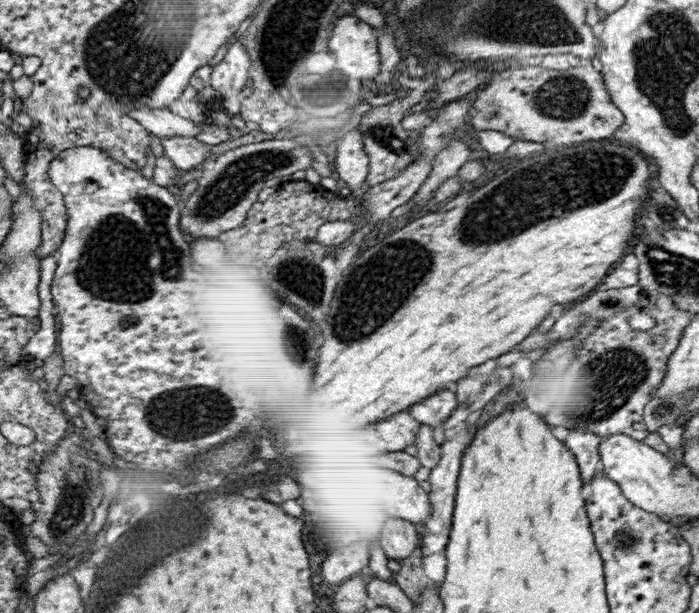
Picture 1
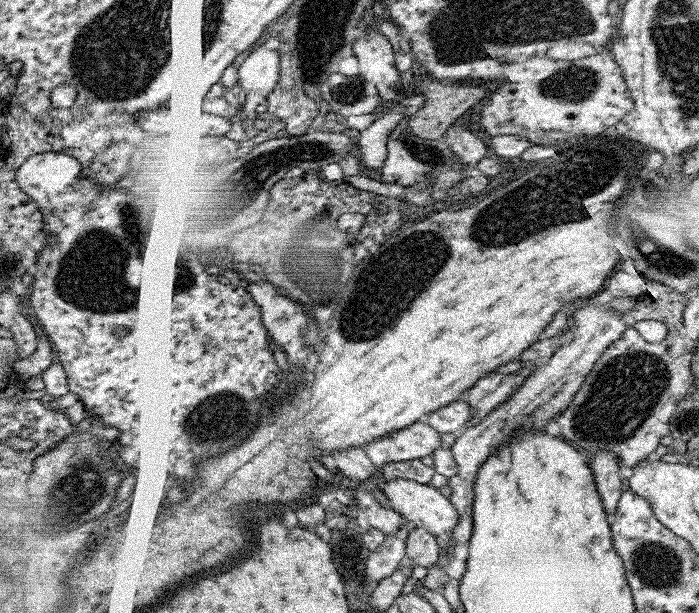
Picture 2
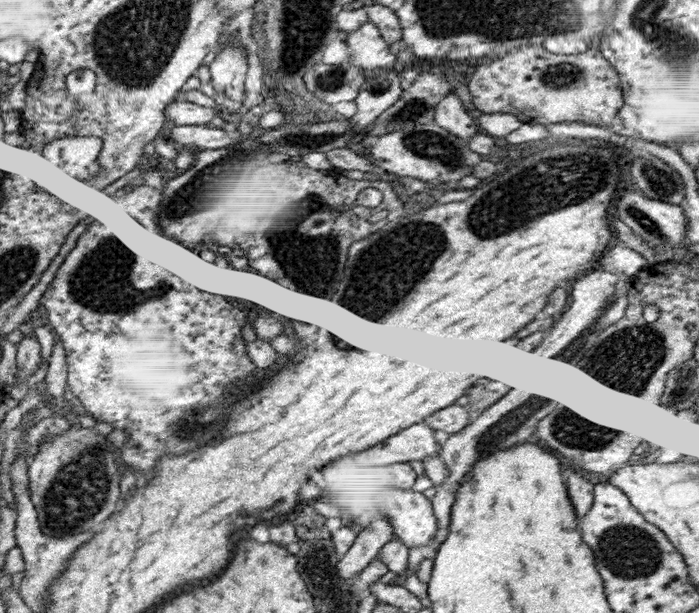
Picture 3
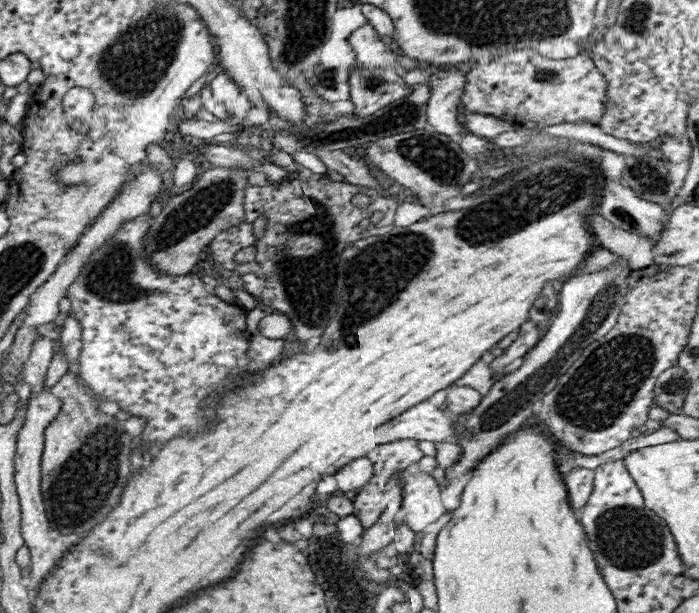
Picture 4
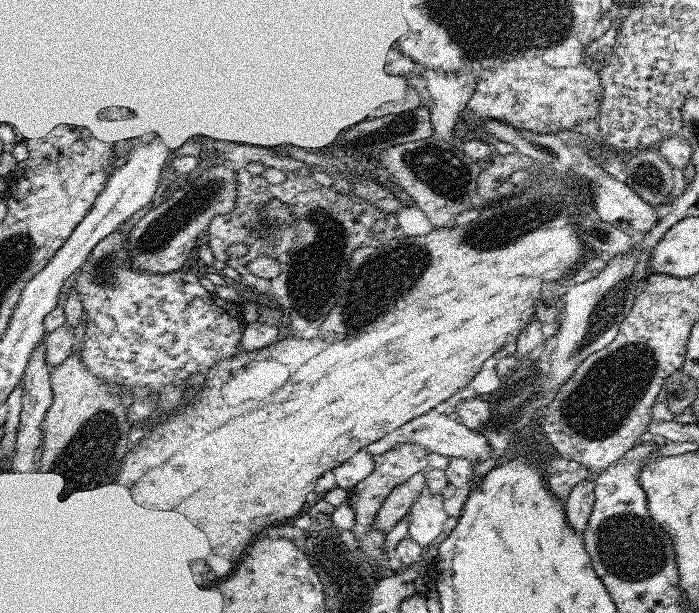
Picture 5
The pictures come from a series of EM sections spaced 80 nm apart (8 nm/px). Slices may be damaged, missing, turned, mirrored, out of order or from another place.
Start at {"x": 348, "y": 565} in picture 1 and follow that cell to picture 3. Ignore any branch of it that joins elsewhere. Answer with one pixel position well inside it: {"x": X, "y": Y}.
{"x": 368, "y": 544}

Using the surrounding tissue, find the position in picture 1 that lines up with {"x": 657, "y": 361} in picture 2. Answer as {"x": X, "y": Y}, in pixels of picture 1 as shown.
{"x": 641, "y": 354}

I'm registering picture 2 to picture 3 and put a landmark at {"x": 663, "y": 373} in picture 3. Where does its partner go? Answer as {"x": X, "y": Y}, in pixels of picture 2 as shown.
{"x": 670, "y": 398}

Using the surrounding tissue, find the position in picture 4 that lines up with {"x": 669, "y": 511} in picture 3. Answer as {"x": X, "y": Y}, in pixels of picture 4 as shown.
{"x": 669, "y": 494}

